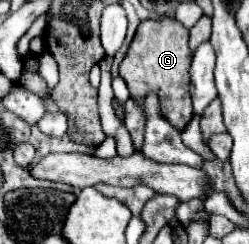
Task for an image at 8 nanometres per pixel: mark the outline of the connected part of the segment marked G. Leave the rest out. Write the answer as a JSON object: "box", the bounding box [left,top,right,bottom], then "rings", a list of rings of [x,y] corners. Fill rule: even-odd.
{"box":[120,17,192,129],"rings":[[[162,17],[156,21],[148,19],[138,25],[128,53],[120,63],[120,77],[126,81],[130,97],[142,105],[142,97],[146,93],[158,93],[162,113],[176,129],[184,129],[192,115],[192,101],[188,91],[190,55],[192,51],[188,49],[188,29],[182,27],[176,17]]]}

